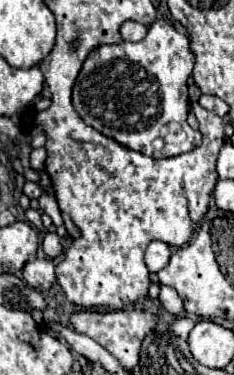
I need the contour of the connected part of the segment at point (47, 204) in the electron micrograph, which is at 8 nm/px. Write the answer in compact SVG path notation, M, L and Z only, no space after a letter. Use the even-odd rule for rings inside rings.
M43 191L41 197L39 197L39 207L41 207L43 213L47 213L47 215L53 219L53 225L57 227L57 235L63 237L63 239L67 239L67 229L65 229L65 225L63 225L63 217L61 217L61 211L59 211L59 207L57 207L55 197L53 197L51 193Z

